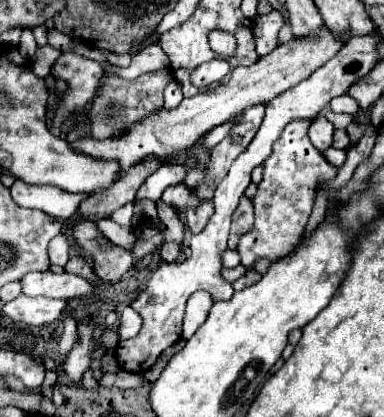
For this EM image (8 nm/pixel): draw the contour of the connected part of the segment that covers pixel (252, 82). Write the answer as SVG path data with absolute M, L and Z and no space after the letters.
M325 26L319 28L317 34L309 34L305 38L293 38L287 44L279 44L271 54L259 58L249 68L235 68L231 72L231 80L215 90L197 94L193 98L183 98L183 102L175 110L161 108L159 112L151 114L143 122L131 126L125 136L121 138L107 138L107 140L93 140L91 136L85 136L85 140L71 142L71 148L83 154L89 154L93 158L111 158L121 164L121 174L127 172L129 166L141 162L147 156L157 156L165 160L175 150L187 148L195 144L197 138L205 136L211 128L227 122L233 114L243 112L245 108L261 102L271 102L281 92L293 88L301 80L309 78L319 66L323 66L329 58L333 58L343 46L343 40L337 36L331 36Z

